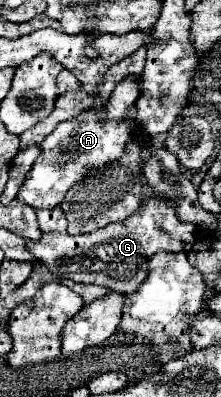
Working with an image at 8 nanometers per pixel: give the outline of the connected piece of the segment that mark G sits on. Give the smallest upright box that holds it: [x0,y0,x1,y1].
[28,197,196,293]

